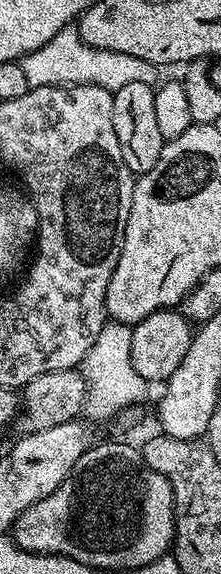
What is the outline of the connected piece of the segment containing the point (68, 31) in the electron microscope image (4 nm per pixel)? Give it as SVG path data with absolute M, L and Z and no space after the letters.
M76 26L58 30L58 34L54 34L54 38L46 42L46 46L26 54L19 63L22 70L26 70L26 82L29 88L93 84L114 93L130 82L146 82L150 85L157 83L157 65L142 58L134 58L134 54L118 54L114 50L102 50L85 44L80 39L80 30Z

